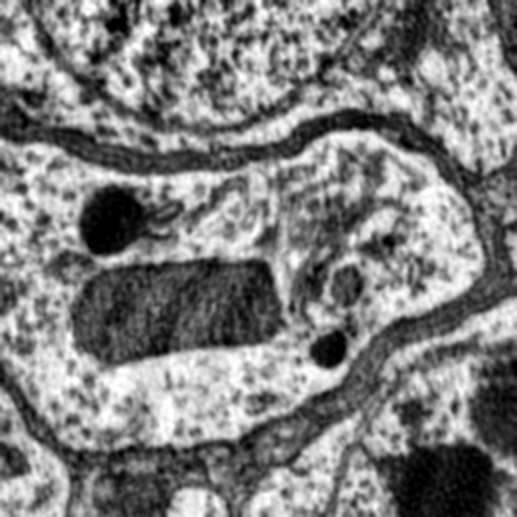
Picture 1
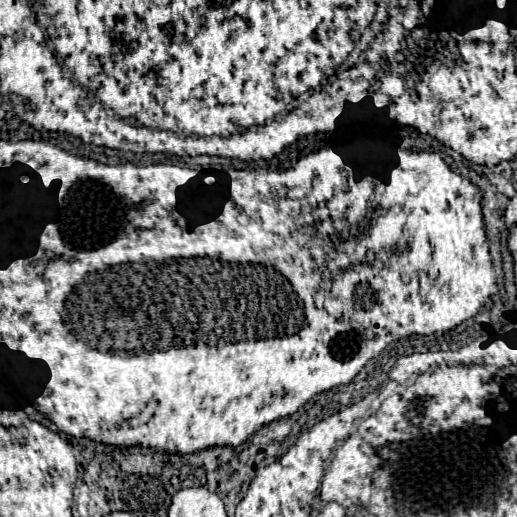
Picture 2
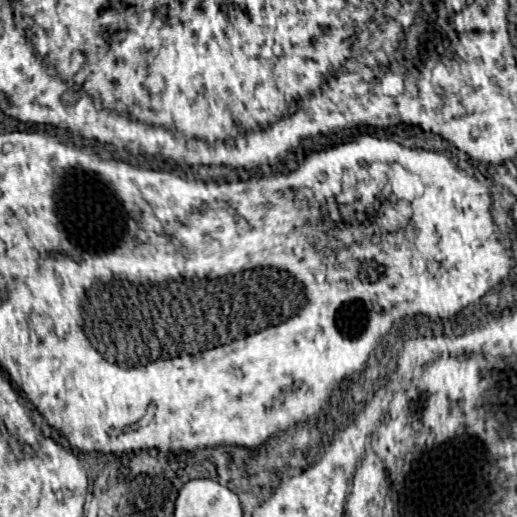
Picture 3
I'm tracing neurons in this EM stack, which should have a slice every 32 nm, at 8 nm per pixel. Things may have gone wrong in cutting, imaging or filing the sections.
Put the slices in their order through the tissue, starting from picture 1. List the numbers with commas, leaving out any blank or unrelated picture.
1, 2, 3

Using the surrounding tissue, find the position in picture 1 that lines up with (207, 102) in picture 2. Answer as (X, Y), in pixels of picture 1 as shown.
(216, 88)

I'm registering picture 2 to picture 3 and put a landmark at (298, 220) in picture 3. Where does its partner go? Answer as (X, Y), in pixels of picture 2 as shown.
(292, 223)

